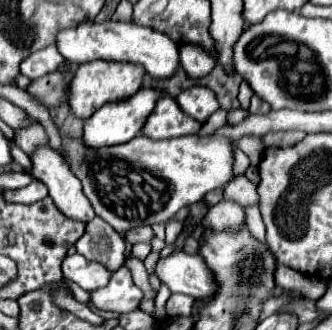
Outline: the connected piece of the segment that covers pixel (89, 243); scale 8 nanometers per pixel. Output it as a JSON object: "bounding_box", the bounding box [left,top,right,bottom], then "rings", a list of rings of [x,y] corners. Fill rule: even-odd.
{"bounding_box":[75,216,125,270],"rings":[[[97,216],[87,224],[87,230],[77,240],[75,248],[85,258],[107,264],[109,270],[117,270],[119,266],[123,266],[125,252],[123,238],[105,220]]]}

